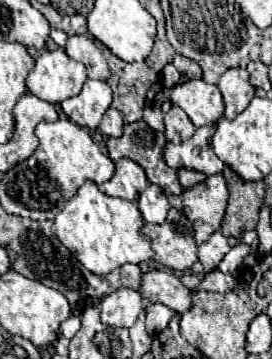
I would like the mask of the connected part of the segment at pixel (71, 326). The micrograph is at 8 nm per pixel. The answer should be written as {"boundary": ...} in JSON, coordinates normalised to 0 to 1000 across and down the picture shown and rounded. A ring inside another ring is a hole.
{"boundary":[[[254,880],[254,886],[224,903],[224,936],[239,936],[239,942],[268,942],[276,925],[290,919],[290,908],[298,908],[290,886],[283,886],[283,880]]]}

